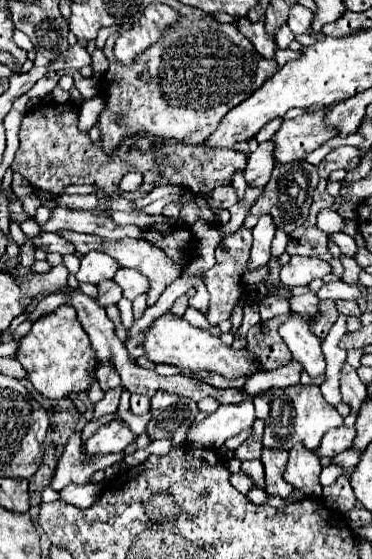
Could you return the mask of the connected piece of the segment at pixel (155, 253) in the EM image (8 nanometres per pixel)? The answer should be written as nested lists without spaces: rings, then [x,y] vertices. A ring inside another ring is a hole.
[[[62,231],[58,233],[62,237],[66,237],[80,255],[86,255],[88,251],[102,251],[110,257],[114,257],[122,267],[128,267],[128,269],[138,269],[142,271],[148,279],[150,279],[150,291],[148,291],[148,305],[154,305],[158,301],[158,297],[162,295],[162,291],[182,275],[182,269],[158,247],[154,247],[150,241],[138,241],[138,239],[122,239],[122,241],[104,241],[104,239],[96,239],[94,235],[84,235],[84,233],[72,233],[72,231]]]

